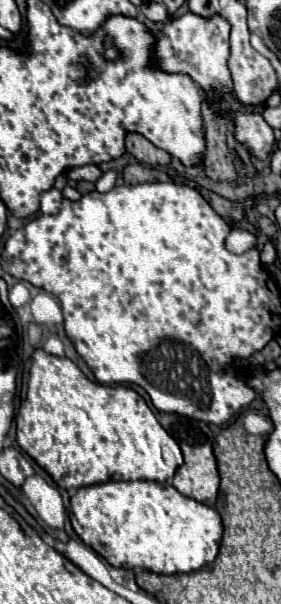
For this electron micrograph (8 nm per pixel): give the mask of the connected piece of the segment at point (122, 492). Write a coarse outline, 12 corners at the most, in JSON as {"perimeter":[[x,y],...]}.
{"perimeter":[[175,486],[71,496],[77,536],[115,568],[201,570],[223,524]]}

